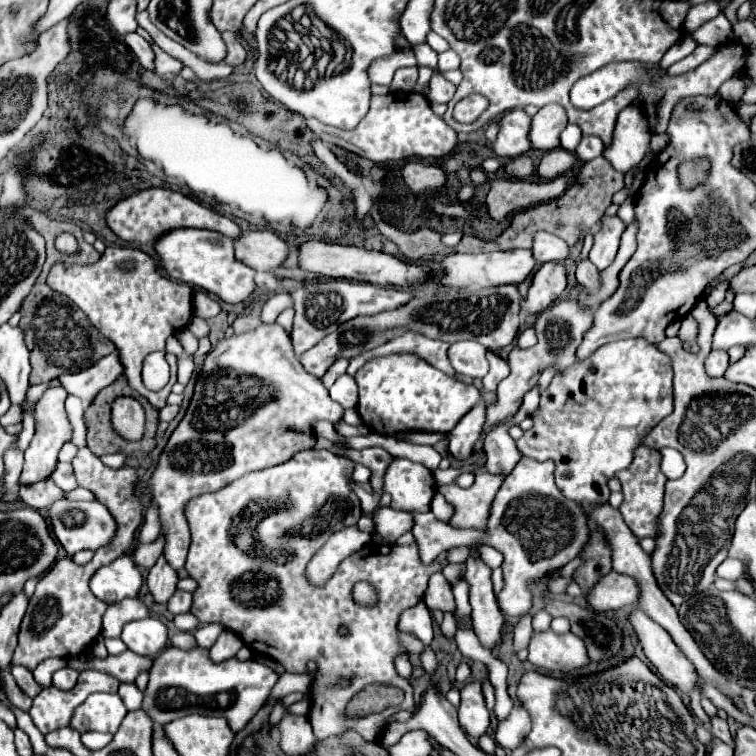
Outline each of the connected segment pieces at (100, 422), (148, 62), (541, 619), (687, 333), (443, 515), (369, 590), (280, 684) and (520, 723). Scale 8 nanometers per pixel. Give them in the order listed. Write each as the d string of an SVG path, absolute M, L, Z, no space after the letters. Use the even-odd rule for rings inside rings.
M120 377L120 381L114 381L114 383L108 385L104 391L100 391L100 393L96 395L96 399L92 401L92 405L86 409L86 417L90 419L88 449L90 449L96 457L102 457L102 455L106 455L106 453L116 453L116 451L124 451L124 453L128 453L128 455L134 453L134 451L150 451L150 449L156 445L156 443L154 443L154 433L156 433L156 427L158 427L158 409L152 407L146 399L142 401L142 405L144 405L144 409L146 409L146 437L144 437L142 441L138 441L138 443L130 443L130 441L126 441L126 439L120 439L120 435L114 433L112 423L110 423L110 403L112 403L118 395L130 395L130 397L138 399L138 393L128 387L126 377Z
M130 33L126 35L126 43L130 45L130 49L136 53L136 57L140 59L142 67L148 71L154 71L154 51L150 47L150 43L146 39L142 39L138 33Z
M542 609L542 611L538 611L538 613L534 615L534 619L532 619L532 629L534 629L536 633L548 631L548 629L550 629L550 621L552 621L552 617Z
M686 315L682 321L682 327L678 331L678 337L682 343L694 343L698 337L698 323L692 315Z
M436 493L436 495L434 495L434 499L432 499L432 513L434 513L440 521L448 521L448 519L452 517L454 509L452 509L452 505L448 505L448 503L446 503L444 495Z
M360 581L360 583L354 585L352 597L354 597L354 601L356 601L358 605L374 605L374 603L378 601L376 589L374 589L370 583L364 583L364 581Z
M284 673L279 677L272 689L271 698L283 698L289 693L301 692L307 694L311 686L311 677L306 674Z
M521 705L514 706L510 717L497 726L495 740L504 749L516 749L530 733L530 719L526 715L526 709Z

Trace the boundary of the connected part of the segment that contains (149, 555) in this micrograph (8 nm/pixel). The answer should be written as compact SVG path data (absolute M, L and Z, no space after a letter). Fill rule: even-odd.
M156 539L152 543L140 543L136 547L132 559L134 559L136 565L142 565L142 567L150 569L156 563L156 559L162 555L162 551L164 551L164 541L162 539Z

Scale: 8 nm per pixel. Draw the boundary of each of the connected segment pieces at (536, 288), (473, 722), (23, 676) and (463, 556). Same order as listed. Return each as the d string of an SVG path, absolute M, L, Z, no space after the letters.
M544 263L536 271L532 287L526 299L522 301L526 315L536 317L538 313L546 311L550 305L554 305L554 301L562 295L564 289L566 289L566 267L562 263Z
M468 683L460 693L462 693L462 701L458 707L460 727L464 729L466 735L480 737L482 733L486 733L490 723L490 713L484 703L482 687L480 683Z
M12 665L10 673L12 673L14 681L18 683L18 687L20 687L26 695L30 695L30 698L36 697L36 695L38 695L38 691L42 689L42 687L38 687L38 683L34 683L32 673L30 673L30 671L26 671L24 667L16 667L16 665Z
M454 547L446 553L446 561L448 563L464 563L470 555L470 547Z

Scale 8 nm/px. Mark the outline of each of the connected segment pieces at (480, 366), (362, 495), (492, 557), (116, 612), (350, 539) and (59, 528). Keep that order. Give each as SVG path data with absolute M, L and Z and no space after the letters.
M458 341L452 343L448 349L448 359L456 373L468 375L472 379L482 379L488 373L488 359L486 347L476 341Z
M350 479L350 482L353 491L360 499L360 507L363 513L372 514L377 508L380 499L376 499L376 497L374 497L374 491L372 491L372 493L367 493L362 488L359 488L359 486L352 479Z
M490 545L480 547L480 557L482 557L482 559L484 559L484 563L486 563L488 567L492 567L492 569L500 567L500 565L502 565L502 561L504 561L502 553L500 553L500 551L496 551L496 549L494 549L494 547L490 547Z
M136 597L112 603L104 613L102 633L106 637L120 637L120 631L126 623L136 621L136 619L146 619L146 617L148 617L148 607Z
M346 527L338 531L336 535L330 535L330 539L324 543L324 547L318 549L318 553L310 559L306 565L306 579L314 587L324 587L326 581L334 575L340 561L350 557L352 553L360 551L366 543L370 543L372 535L358 531L358 527Z
M60 499L50 507L50 519L54 525L54 535L62 543L62 547L66 549L68 555L74 555L82 549L98 551L100 547L110 545L110 541L114 539L116 527L118 527L118 523L114 521L114 517L108 511L108 507L102 505L100 501L64 501L64 499Z

